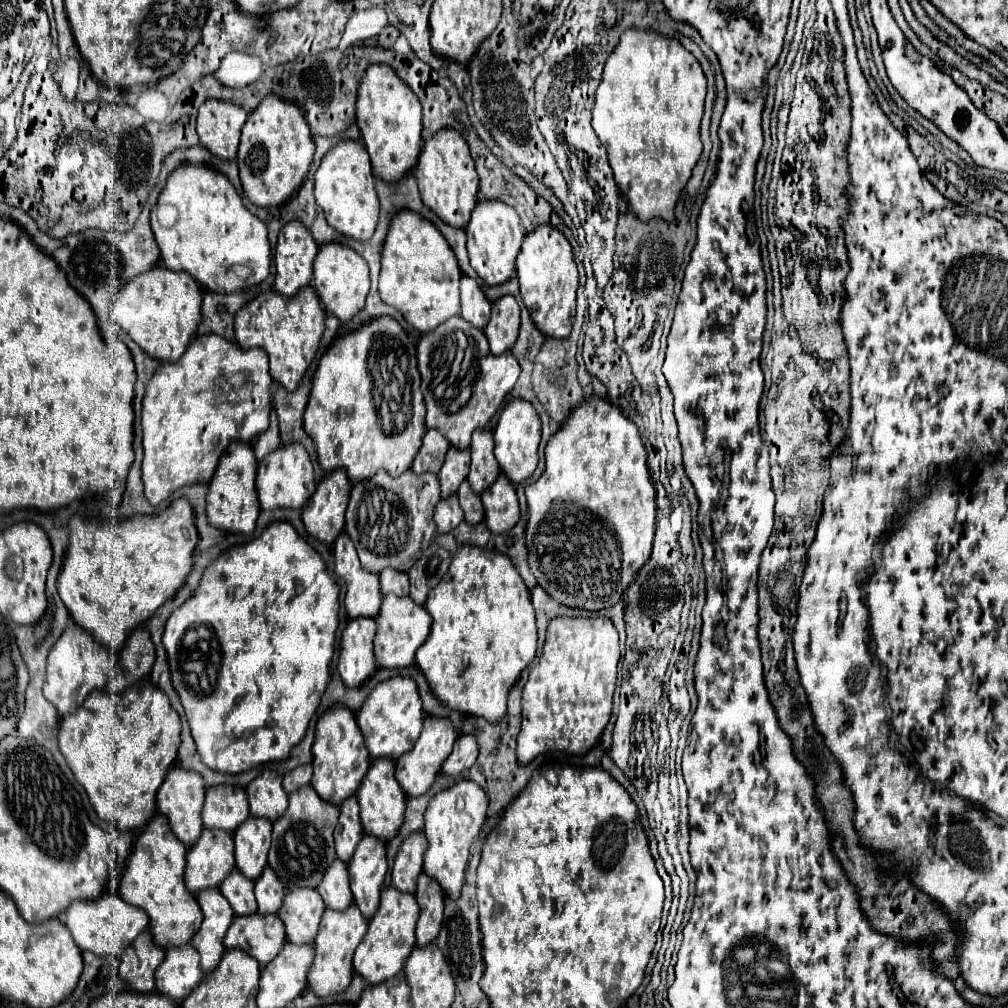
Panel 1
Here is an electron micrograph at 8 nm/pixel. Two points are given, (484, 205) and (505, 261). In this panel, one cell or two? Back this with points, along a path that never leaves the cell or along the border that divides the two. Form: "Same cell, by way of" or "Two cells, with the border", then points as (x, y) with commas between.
Same cell, by way of (499, 260)

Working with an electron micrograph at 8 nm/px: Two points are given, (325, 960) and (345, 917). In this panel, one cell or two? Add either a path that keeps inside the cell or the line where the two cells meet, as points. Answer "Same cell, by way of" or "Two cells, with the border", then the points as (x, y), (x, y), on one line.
Same cell, by way of (336, 940)

